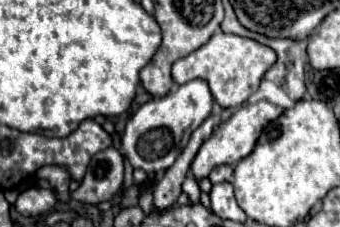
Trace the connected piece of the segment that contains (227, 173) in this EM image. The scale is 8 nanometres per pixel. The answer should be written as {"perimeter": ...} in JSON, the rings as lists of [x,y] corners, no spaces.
{"perimeter":[[[229,165],[217,167],[217,169],[209,175],[209,181],[211,181],[213,185],[223,183],[223,181],[231,181],[231,179],[233,179],[233,167],[229,167]]]}

